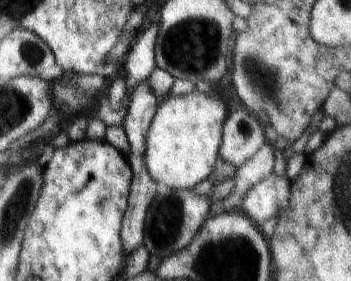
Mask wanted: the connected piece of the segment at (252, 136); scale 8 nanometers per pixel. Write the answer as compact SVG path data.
M245 111L229 113L222 127L221 159L240 168L268 141L257 119Z

